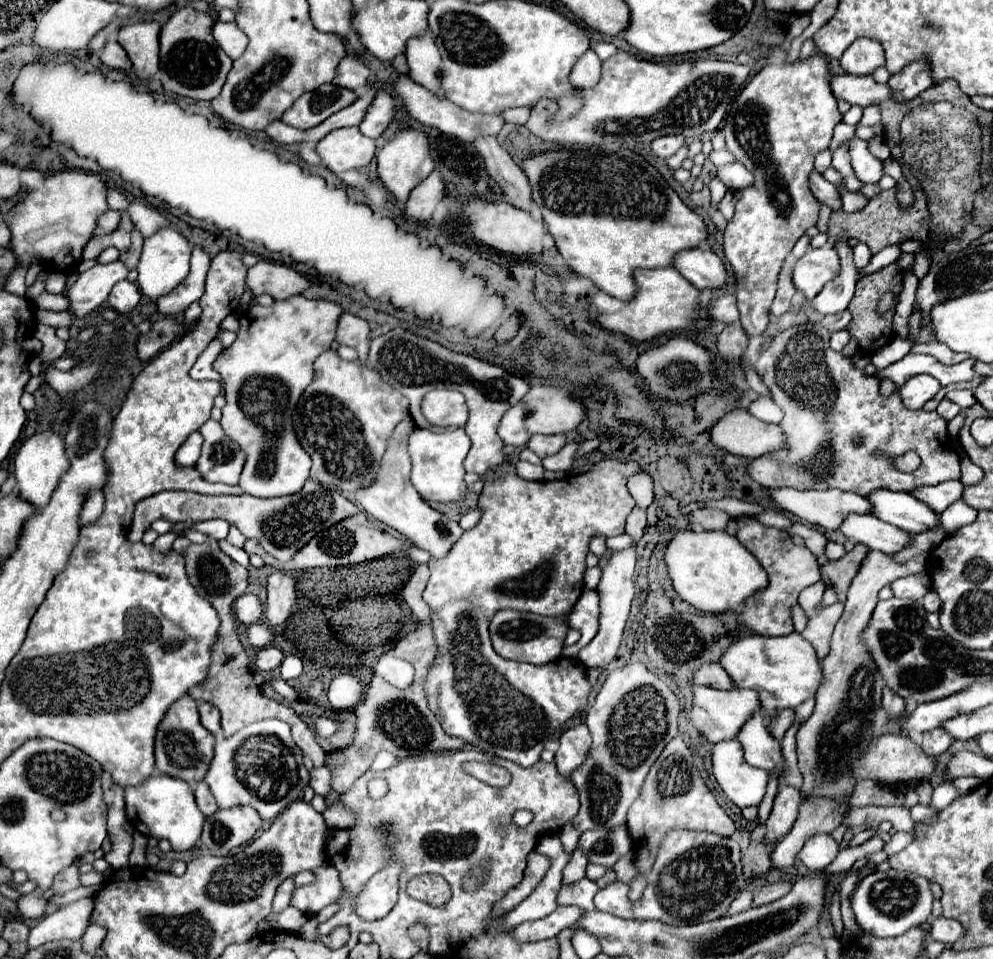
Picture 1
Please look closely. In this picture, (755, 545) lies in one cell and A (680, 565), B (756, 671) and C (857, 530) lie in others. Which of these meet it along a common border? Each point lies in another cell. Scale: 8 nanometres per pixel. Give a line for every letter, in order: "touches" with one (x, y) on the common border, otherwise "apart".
A: touches (759, 563)
B: touches (772, 636)
C: apart

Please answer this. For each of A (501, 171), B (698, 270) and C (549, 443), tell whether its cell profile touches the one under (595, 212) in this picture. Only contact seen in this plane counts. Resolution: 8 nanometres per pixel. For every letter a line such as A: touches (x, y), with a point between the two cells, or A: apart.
A: touches (529, 185)
B: touches (684, 249)
C: apart

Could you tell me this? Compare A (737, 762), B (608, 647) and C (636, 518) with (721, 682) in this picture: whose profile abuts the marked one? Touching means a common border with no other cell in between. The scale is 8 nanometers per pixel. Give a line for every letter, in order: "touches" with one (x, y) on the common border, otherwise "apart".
A: apart
B: apart
C: apart

